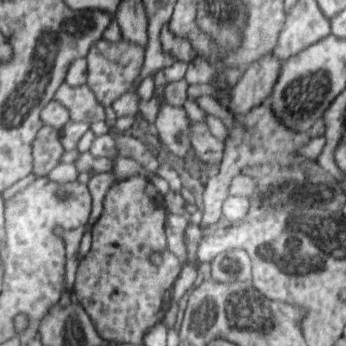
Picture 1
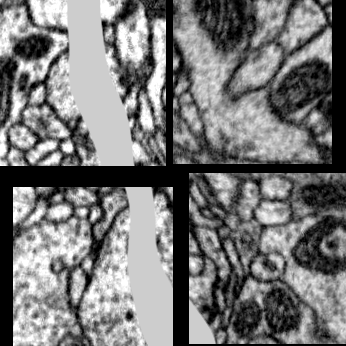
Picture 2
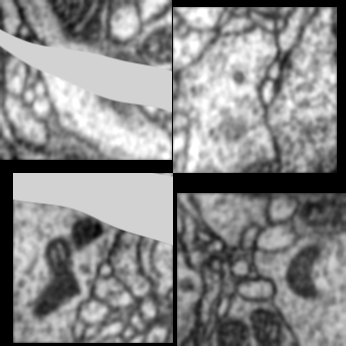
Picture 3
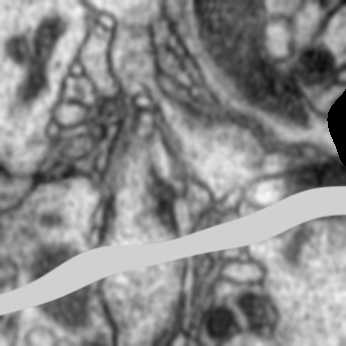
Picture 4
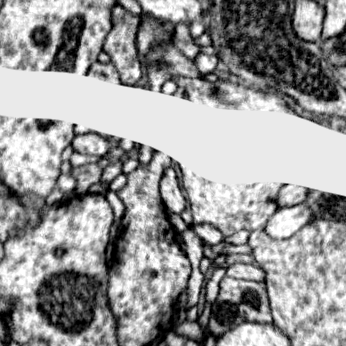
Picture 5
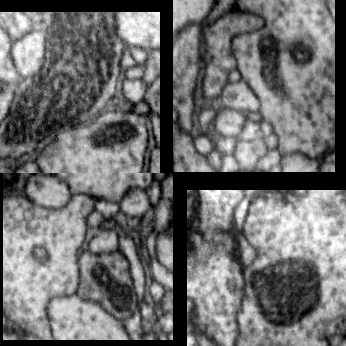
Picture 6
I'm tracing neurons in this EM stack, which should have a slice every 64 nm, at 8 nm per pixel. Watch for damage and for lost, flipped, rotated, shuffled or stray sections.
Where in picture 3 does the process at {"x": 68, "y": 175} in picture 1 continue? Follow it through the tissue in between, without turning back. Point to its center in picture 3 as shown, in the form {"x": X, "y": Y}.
{"x": 238, "y": 23}

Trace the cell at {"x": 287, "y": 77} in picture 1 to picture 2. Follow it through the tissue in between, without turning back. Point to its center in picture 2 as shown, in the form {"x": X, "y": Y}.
{"x": 303, "y": 83}

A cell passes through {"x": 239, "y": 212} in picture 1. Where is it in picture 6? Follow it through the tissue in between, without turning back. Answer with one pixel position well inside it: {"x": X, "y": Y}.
{"x": 45, "y": 191}

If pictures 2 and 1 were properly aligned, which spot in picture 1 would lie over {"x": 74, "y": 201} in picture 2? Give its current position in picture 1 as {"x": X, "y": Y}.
{"x": 75, "y": 167}

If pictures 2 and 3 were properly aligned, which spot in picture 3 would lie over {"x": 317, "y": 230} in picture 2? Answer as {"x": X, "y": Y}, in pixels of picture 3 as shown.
{"x": 308, "y": 254}

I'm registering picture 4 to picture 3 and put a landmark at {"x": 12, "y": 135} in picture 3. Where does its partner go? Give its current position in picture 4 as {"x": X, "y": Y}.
{"x": 173, "y": 111}

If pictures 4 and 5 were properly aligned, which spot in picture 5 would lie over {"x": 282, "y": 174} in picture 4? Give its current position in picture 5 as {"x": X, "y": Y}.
{"x": 295, "y": 204}

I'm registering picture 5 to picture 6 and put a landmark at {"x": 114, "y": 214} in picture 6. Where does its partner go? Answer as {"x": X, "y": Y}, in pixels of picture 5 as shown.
{"x": 227, "y": 248}

